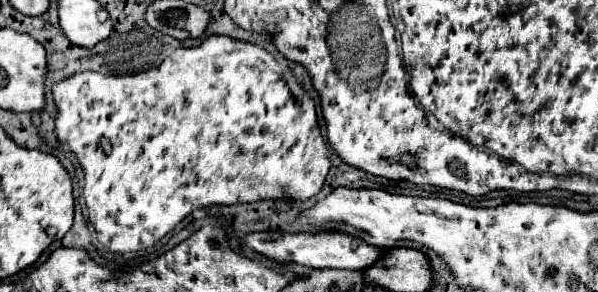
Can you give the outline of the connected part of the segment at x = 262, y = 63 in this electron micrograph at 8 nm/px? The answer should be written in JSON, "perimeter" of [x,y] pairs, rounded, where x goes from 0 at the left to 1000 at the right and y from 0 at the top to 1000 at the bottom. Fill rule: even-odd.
{"perimeter":[[[351,123],[334,158],[324,164],[298,164],[291,171],[261,240],[234,247],[234,253],[167,253],[167,247],[134,247],[117,260],[114,274],[104,274],[90,288],[87,322],[97,363],[97,404],[94,404],[94,466],[100,486],[110,486],[114,507],[130,534],[140,596],[144,596],[144,637],[140,637],[140,685],[151,733],[151,753],[164,795],[167,836],[181,849],[184,863],[207,870],[224,856],[241,856],[247,842],[258,842],[274,801],[291,788],[314,733],[321,733],[328,712],[355,705],[355,699],[398,699],[398,692],[431,692],[431,685],[478,685],[478,692],[508,692],[522,671],[528,671],[545,623],[548,582],[555,568],[548,541],[548,493],[535,459],[527,349],[518,332],[507,329],[500,349],[488,329],[482,301],[482,260],[485,240],[475,233],[462,199],[441,171],[431,151],[391,137],[381,123]],[[167,473],[181,473],[187,486],[187,524],[174,527],[167,500]]]}

